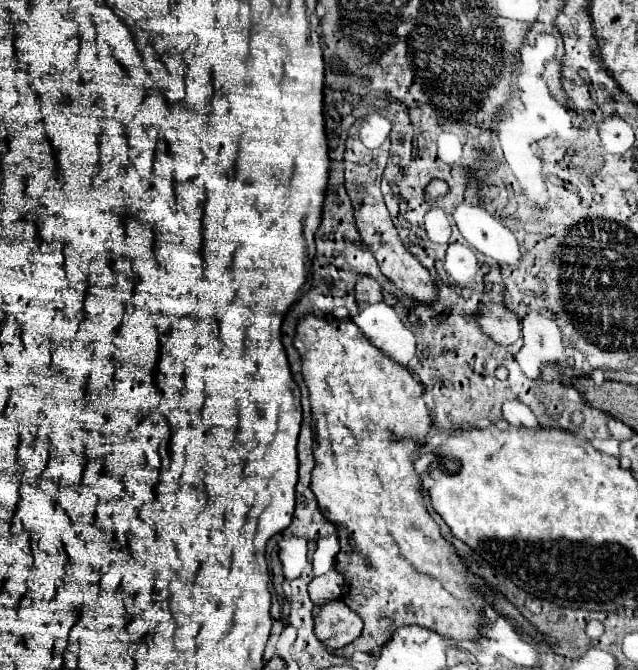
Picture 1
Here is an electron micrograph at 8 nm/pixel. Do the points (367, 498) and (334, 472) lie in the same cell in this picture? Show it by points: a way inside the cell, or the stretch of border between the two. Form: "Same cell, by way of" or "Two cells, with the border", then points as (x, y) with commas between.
Same cell, by way of (347, 483)

